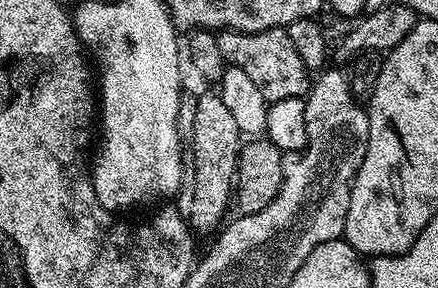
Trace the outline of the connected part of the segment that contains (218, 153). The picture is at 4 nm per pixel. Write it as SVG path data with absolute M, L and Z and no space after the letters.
M214 91L214 93L204 94L203 97L199 96L195 109L195 123L192 127L191 138L194 143L192 166L195 171L196 185L188 220L195 234L214 235L223 228L227 220L226 212L232 209L232 198L236 193L238 176L238 150L243 144L244 135L236 127L236 119L232 119L232 114L228 111L221 92Z

